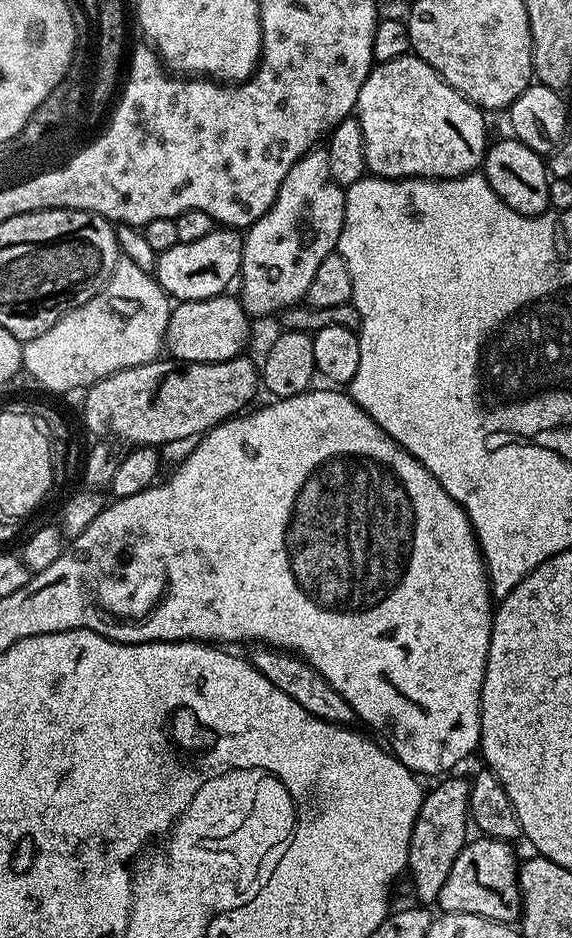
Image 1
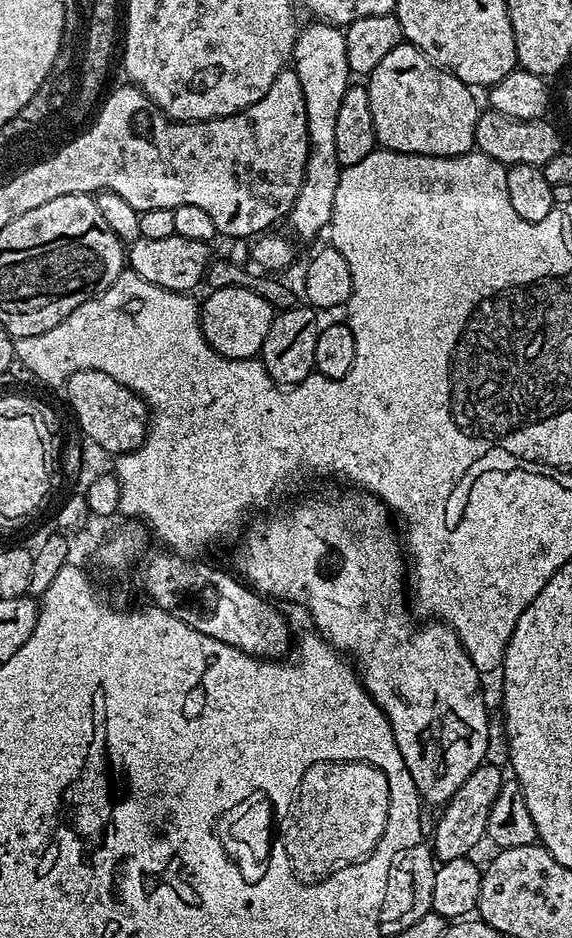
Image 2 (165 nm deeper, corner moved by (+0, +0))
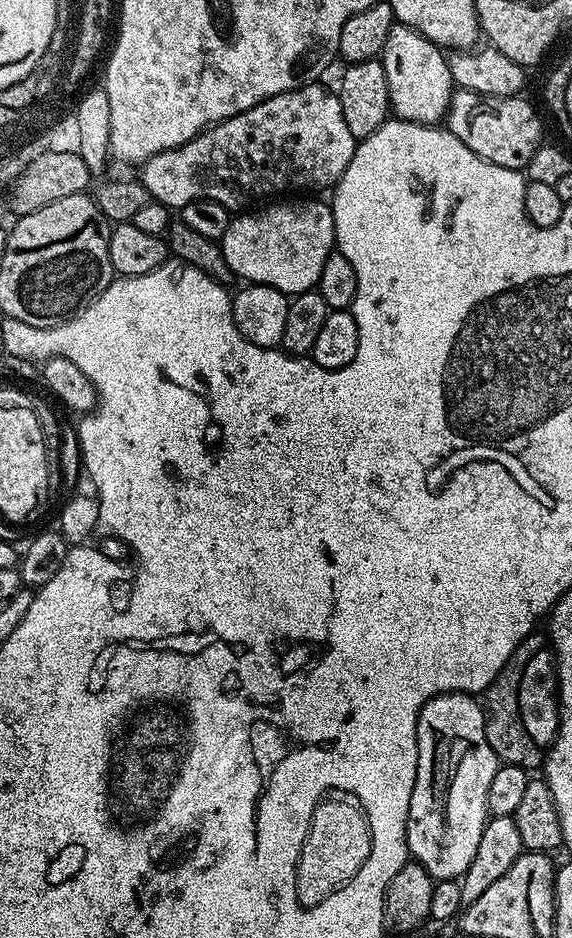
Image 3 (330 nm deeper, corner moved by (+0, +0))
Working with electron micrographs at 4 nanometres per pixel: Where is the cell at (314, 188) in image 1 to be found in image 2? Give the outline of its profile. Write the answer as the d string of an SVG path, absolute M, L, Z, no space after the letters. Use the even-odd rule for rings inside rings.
M327 22L312 23L316 24L309 28L301 27L297 31L291 58L298 74L298 82L302 82L302 94L306 102L308 161L304 171L304 184L298 190L298 198L286 220L287 223L292 223L293 230L304 240L314 239L332 222L334 194L338 190L338 178L342 171L338 154L334 150L334 133L342 98L354 76L346 62L344 28Z

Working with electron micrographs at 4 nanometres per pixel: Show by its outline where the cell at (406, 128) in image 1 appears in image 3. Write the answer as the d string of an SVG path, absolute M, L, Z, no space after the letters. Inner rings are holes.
M393 26L379 62L386 70L388 106L395 119L436 126L447 117L454 85L448 56L439 44L430 42L413 28Z

